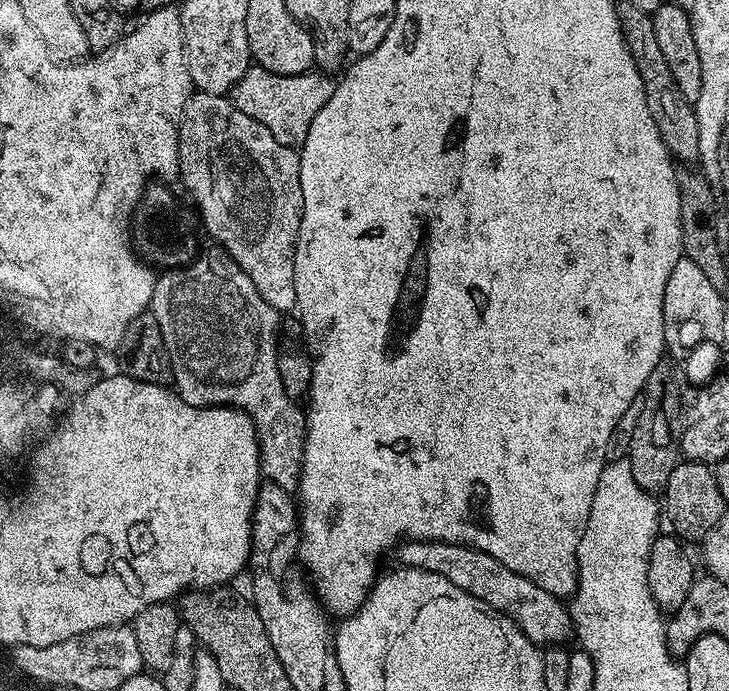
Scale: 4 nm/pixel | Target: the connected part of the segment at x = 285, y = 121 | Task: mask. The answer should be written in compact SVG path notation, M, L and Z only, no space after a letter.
M250 66L246 74L232 87L230 99L232 104L246 118L254 118L254 122L262 122L278 142L289 146L303 144L306 134L310 134L310 122L314 122L314 114L330 102L330 94L334 94L336 80L320 70L303 72L302 74L274 74L259 66Z

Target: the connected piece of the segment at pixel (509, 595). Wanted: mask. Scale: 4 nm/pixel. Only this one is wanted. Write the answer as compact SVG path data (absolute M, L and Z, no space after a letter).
M414 540L404 542L395 549L394 556L406 568L417 568L423 572L433 572L467 592L486 602L495 610L514 621L519 628L537 646L564 646L567 640L573 639L574 625L569 609L561 597L546 594L530 578L522 578L522 574L514 574L498 558L486 554L482 550L472 548L468 544L450 544L446 540Z

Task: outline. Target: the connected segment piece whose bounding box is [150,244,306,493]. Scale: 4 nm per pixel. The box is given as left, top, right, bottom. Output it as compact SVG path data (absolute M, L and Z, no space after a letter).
M216 244L210 246L205 251L203 249L191 264L183 268L173 268L165 271L157 279L156 285L154 286L150 311L154 314L154 318L158 318L158 326L162 330L162 338L166 342L166 350L170 354L175 391L179 392L182 399L190 402L195 408L227 406L229 408L239 408L240 411L249 416L255 422L256 434L260 438L261 473L271 483L280 484L287 492L295 493L300 478L300 464L304 461L304 425L306 423L306 412L297 401L290 398L290 394L286 394L286 390L282 386L282 374L278 374L278 358L280 357L280 352L278 351L278 347L276 348L276 335L280 332L281 313L276 312L274 306L270 306L270 302L266 302L266 298L262 298L262 294L258 294L254 282L250 278L246 278L244 271L236 265L234 258L227 251Z

